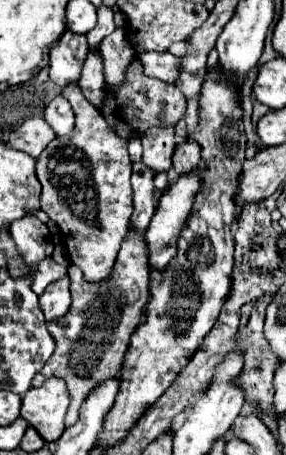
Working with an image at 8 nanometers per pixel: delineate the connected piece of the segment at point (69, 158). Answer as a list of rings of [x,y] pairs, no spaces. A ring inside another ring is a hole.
[[[79,85],[65,87],[61,95],[71,103],[75,111],[75,127],[69,135],[55,137],[37,159],[37,177],[43,185],[41,209],[59,225],[65,237],[73,239],[73,241],[65,241],[71,265],[77,265],[89,283],[97,283],[111,273],[121,243],[129,231],[129,217],[133,213],[133,191],[129,183],[131,159],[127,153],[127,141],[115,135],[113,127],[105,123],[99,109],[93,107],[85,99],[85,95],[81,95]]]

